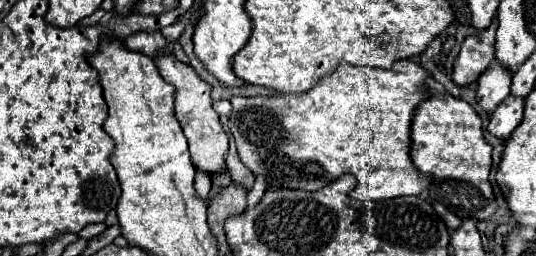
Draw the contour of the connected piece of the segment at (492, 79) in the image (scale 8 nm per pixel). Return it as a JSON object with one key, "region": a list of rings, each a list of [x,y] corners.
{"region":[[[489,65],[479,77],[477,101],[487,113],[491,113],[511,93],[511,77],[513,71],[509,71],[505,65]]]}

